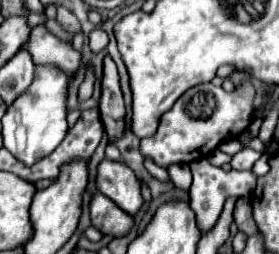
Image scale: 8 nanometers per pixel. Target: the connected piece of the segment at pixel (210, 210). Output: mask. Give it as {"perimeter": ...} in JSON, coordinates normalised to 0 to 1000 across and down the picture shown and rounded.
{"perimeter":[[[706,626],[677,657],[692,681],[692,720],[677,736],[677,783],[685,783],[685,823],[706,846],[706,886],[713,886],[720,917],[742,917],[771,886],[771,870],[806,807],[806,783],[885,776],[907,760],[907,736],[921,728],[921,689],[907,673],[849,673],[849,665],[799,673],[792,657],[756,650],[742,626]]]}

